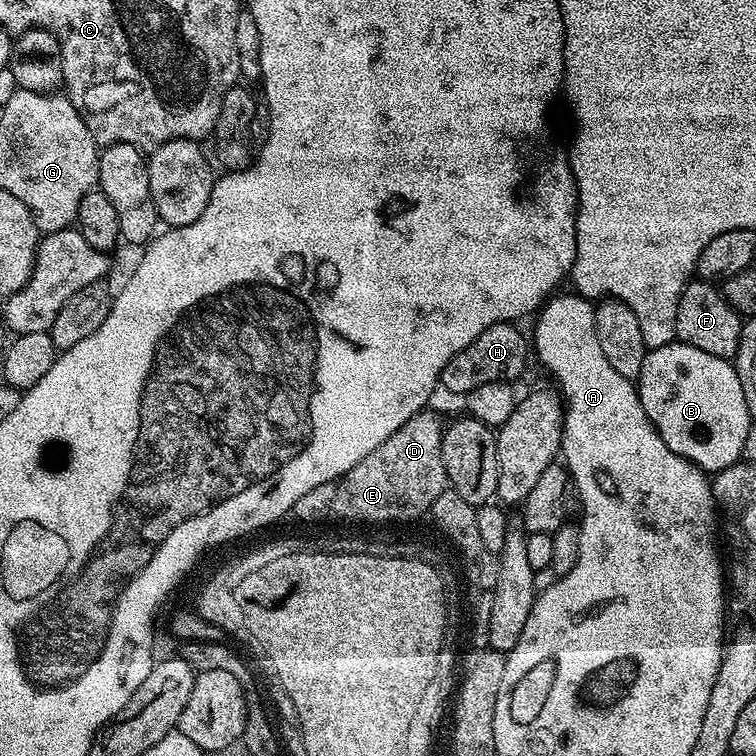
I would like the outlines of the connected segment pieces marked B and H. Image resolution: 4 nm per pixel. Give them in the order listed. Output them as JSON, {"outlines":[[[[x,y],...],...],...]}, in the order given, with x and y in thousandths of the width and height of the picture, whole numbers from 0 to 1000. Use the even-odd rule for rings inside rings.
{"outlines":[[[[898,452],[858,460],[844,499],[844,517],[849,542],[870,569],[876,585],[881,585],[892,601],[919,614],[927,624],[946,627],[980,607],[983,585],[997,562],[997,552],[989,545],[987,521],[968,476],[956,476],[944,468],[934,468],[934,463],[923,463],[923,458]]],[[[668,426],[638,437],[638,442],[632,442],[632,447],[627,447],[627,452],[616,458],[616,463],[601,468],[601,474],[590,479],[590,484],[582,491],[585,513],[614,526],[622,516],[632,511],[643,511],[643,505],[659,505],[660,503],[683,505],[698,481],[698,471],[701,476],[700,451],[694,440],[692,444],[683,433],[681,427]]]]}

